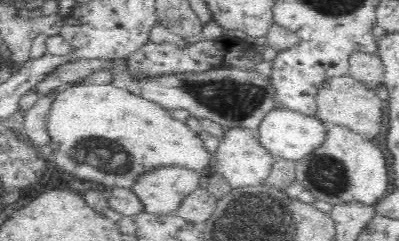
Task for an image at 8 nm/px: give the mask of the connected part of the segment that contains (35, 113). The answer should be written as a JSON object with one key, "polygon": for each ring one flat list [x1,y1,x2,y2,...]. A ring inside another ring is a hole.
{"polygon":[[51,90,34,102,34,106,24,114,25,138,37,149,46,148,49,143,48,135,45,134,45,120,48,118,50,106,56,99,58,92]]}

